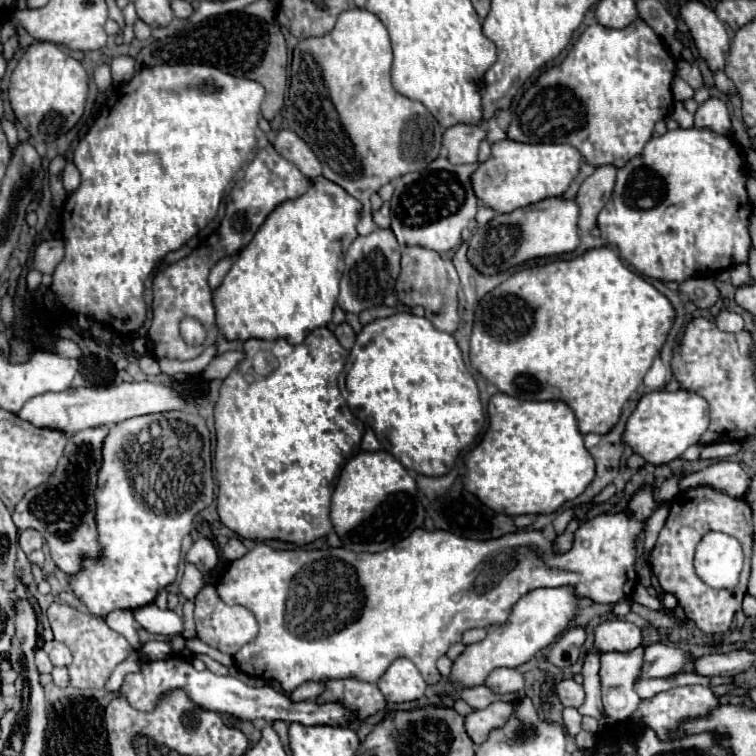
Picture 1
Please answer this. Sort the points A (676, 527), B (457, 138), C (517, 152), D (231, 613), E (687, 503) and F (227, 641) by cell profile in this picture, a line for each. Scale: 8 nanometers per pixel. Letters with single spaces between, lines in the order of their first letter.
A E
B
C
D F

